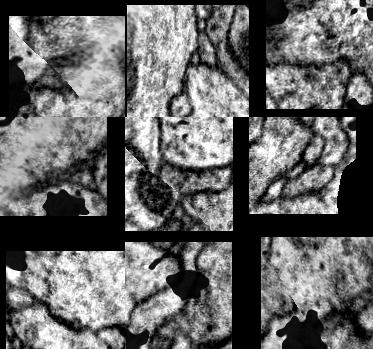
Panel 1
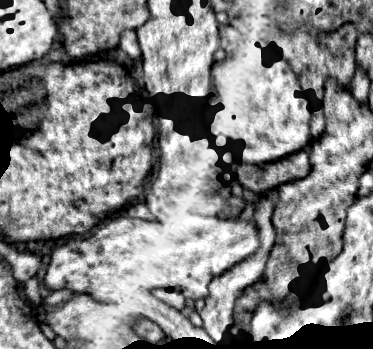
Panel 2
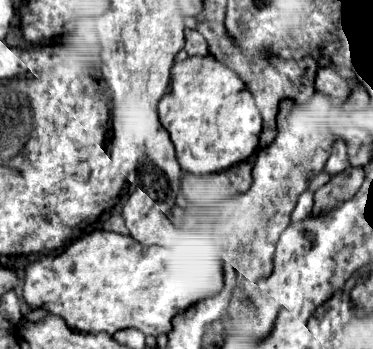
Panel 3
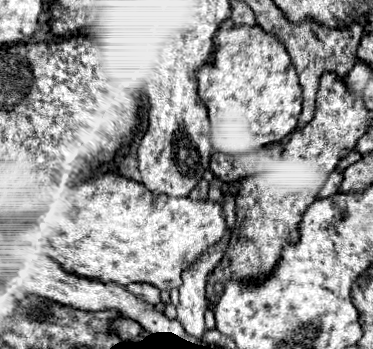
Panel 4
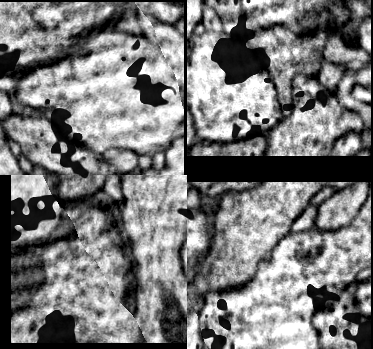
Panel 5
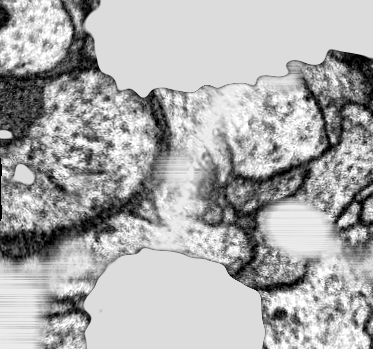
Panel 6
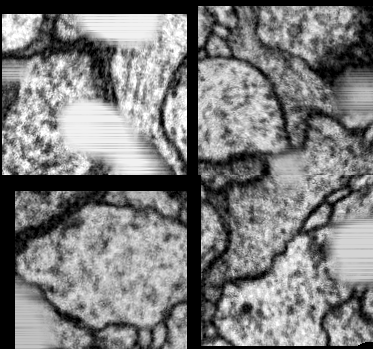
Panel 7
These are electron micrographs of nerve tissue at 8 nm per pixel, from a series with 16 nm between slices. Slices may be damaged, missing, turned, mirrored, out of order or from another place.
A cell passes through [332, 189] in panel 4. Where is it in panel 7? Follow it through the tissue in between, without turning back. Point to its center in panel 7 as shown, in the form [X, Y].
[320, 219]

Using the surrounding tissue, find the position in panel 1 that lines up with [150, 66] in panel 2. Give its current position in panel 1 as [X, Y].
[140, 38]

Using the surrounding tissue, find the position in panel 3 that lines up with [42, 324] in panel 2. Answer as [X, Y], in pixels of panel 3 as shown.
[21, 341]

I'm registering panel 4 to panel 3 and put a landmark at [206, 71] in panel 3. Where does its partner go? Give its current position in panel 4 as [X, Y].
[253, 44]

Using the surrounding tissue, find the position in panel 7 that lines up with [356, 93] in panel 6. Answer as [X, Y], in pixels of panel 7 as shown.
[329, 108]

